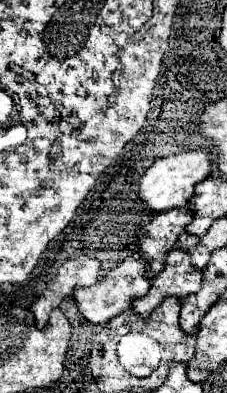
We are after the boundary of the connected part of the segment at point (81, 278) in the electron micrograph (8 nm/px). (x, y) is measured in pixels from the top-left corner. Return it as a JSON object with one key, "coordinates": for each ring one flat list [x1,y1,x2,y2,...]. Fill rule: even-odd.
{"coordinates":[[80,255,76,259,68,259,48,285,48,289,32,303,32,313,36,319,36,327,44,327,48,321,48,313,62,303,64,297,68,297,78,285,90,287,98,281,100,275,100,263]]}

